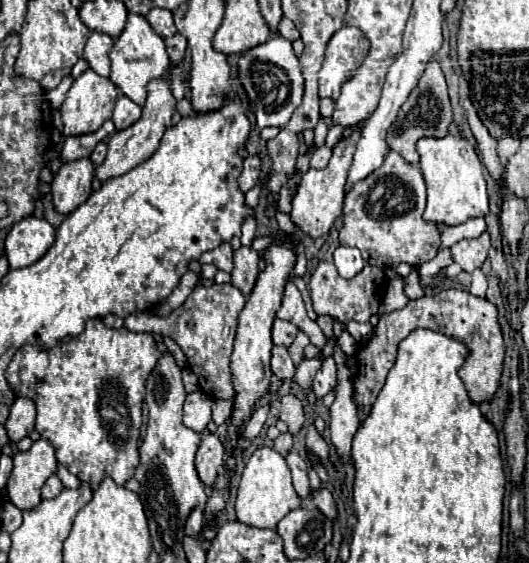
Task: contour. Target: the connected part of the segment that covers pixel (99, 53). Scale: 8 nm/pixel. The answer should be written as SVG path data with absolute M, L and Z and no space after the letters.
M94 31L86 43L86 49L84 49L84 59L90 63L90 67L98 73L98 75L104 75L108 77L110 75L110 59L108 59L108 53L110 53L110 47L114 45L114 39L106 33L98 33Z

